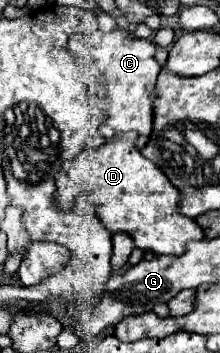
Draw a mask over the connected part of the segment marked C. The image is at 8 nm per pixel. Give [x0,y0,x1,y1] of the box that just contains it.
[68,28,160,150]

